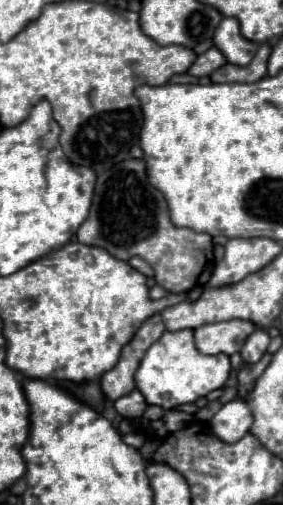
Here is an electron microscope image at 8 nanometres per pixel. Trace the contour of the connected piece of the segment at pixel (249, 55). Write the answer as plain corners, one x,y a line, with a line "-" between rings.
225,17
223,23
219,23
215,35
213,35
213,45
223,51
225,59
233,65
247,65
251,63
257,43
247,41
239,33
239,21
233,17

